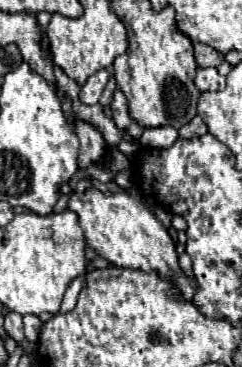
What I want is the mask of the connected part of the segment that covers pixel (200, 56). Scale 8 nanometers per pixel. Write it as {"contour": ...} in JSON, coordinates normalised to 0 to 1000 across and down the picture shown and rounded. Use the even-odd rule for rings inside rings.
{"contour":[[[806,120],[806,163],[822,180],[905,180],[930,153],[855,120]]]}

